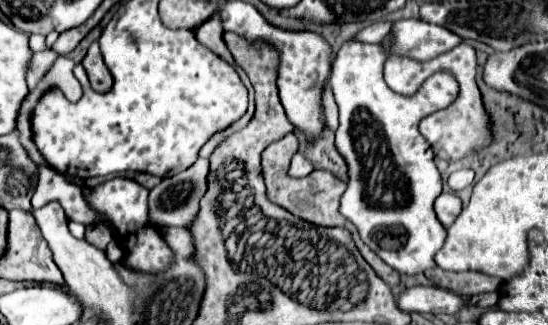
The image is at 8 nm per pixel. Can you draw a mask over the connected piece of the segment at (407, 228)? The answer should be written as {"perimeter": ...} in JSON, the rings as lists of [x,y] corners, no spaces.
{"perimeter":[[[354,40],[344,42],[340,48],[330,76],[330,86],[340,108],[340,126],[336,130],[336,148],[342,152],[348,164],[348,190],[342,196],[340,212],[346,216],[360,232],[366,246],[376,252],[388,266],[402,274],[418,274],[434,266],[434,254],[442,248],[446,240],[446,228],[434,214],[434,200],[442,192],[442,178],[434,164],[434,152],[430,144],[420,136],[418,124],[424,116],[448,108],[458,98],[458,82],[452,74],[438,72],[430,76],[416,96],[406,98],[392,92],[384,80],[382,70],[388,54],[382,46],[360,44]]]}

